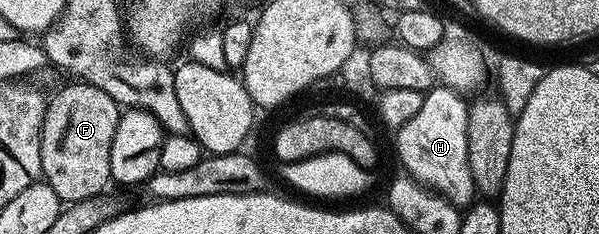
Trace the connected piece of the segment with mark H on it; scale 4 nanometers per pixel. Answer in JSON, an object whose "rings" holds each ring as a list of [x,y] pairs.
{"rings":[[[430,88],[423,98],[423,106],[419,106],[419,114],[415,114],[411,122],[396,129],[395,136],[397,156],[405,167],[402,169],[408,175],[449,203],[469,206],[475,200],[471,166],[467,162],[467,122],[470,105],[461,100],[464,100],[462,93],[454,92],[451,88]]]}

